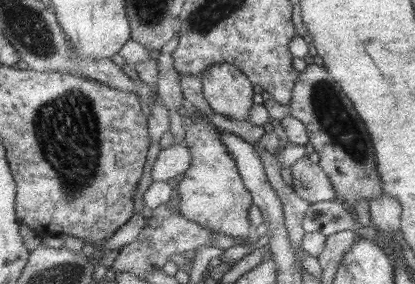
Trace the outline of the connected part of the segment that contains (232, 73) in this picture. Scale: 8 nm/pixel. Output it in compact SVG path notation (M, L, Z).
M226 62L213 65L203 77L204 95L209 101L211 112L226 116L229 120L248 120L253 106L251 83L237 67Z

